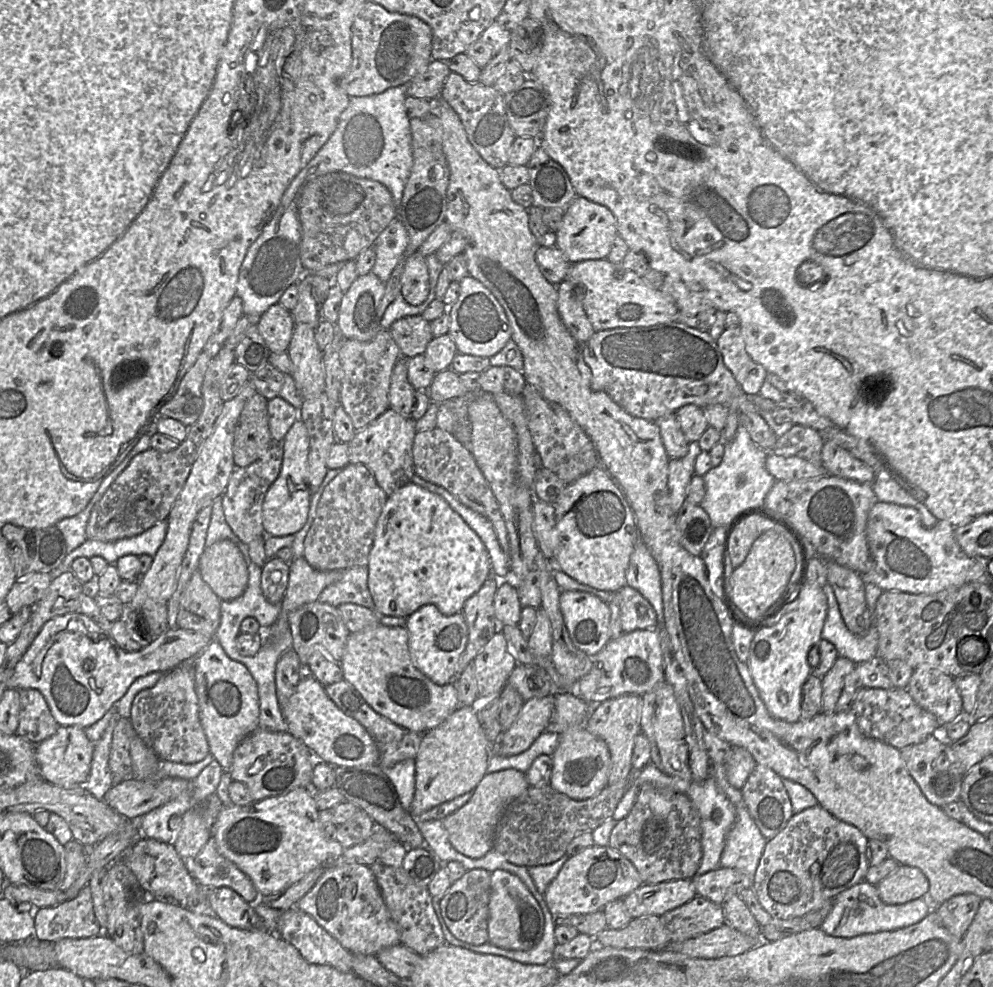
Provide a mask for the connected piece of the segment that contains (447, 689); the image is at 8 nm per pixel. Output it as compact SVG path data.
M380 622L359 632L350 632L340 666L343 679L361 694L375 712L398 726L425 734L445 721L460 706L460 702L455 682L437 685L414 666L408 639L409 633L405 626L391 627Z

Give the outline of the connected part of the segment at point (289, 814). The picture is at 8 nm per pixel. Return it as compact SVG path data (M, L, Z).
M300 787L245 806L224 806L212 837L219 852L243 871L264 897L283 891L317 867L332 864L344 852L340 843L324 835L318 813L312 787Z

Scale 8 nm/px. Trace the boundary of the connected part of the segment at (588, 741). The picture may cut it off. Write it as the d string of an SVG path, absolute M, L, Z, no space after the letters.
M584 725L571 727L560 734L559 743L551 757L549 785L573 800L591 798L608 784L611 759L607 744L589 733Z

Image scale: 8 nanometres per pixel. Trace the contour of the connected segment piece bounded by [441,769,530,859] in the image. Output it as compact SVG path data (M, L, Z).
M516 769L486 773L474 788L469 801L441 820L454 849L473 859L481 858L489 852L493 848L494 832L505 808L529 786L526 775Z

